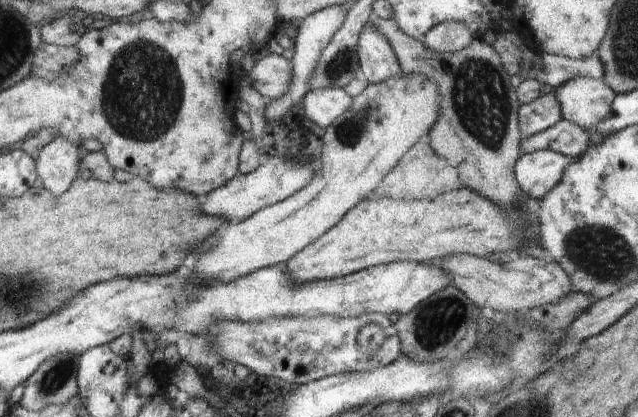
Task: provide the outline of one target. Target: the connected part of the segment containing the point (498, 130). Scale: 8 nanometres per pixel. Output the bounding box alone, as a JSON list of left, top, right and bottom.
[373,17,546,260]

